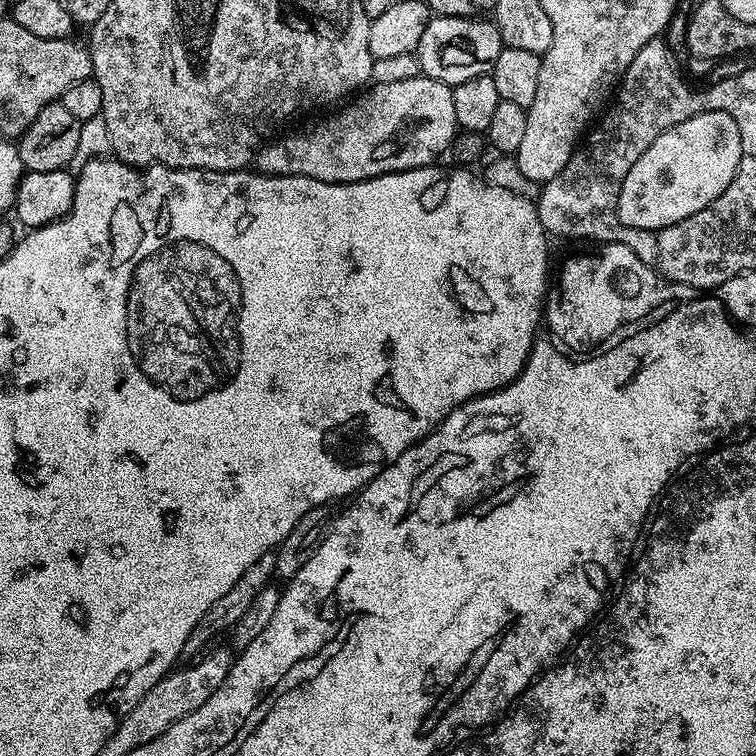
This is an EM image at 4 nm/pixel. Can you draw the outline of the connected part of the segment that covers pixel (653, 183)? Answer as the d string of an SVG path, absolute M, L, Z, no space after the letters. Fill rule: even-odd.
M702 111L664 131L650 144L650 149L635 160L619 190L616 217L625 228L664 229L704 210L721 196L733 181L741 164L742 138L738 120L725 111Z

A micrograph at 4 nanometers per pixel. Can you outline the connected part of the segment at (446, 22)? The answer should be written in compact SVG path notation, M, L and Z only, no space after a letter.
M432 16L429 19L414 53L423 75L443 84L455 86L462 82L470 82L470 78L491 73L494 62L498 62L498 54L506 45L495 22L488 18L476 19L472 16L462 18Z

